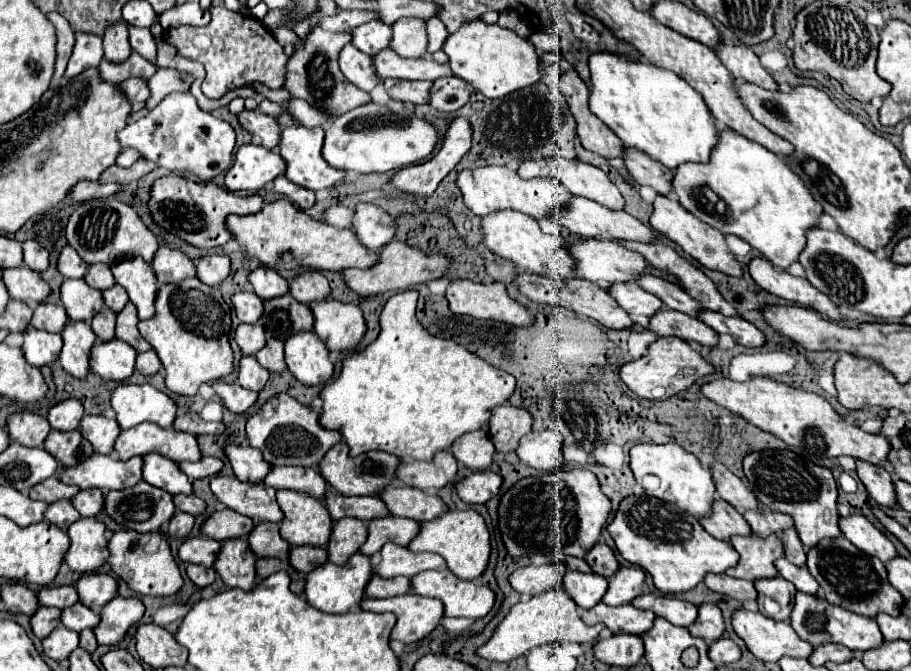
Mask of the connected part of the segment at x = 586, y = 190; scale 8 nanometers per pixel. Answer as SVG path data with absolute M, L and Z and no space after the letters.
M538 158L538 160L526 160L520 162L518 174L522 178L534 178L534 176L548 176L548 178L558 178L562 180L562 184L566 184L566 190L570 194L578 194L578 196L586 196L590 200L596 200L602 206L608 206L612 210L622 210L624 208L624 198L618 192L618 188L614 186L614 182L606 176L604 170L600 170L598 166L586 164L582 160L566 160L566 158Z

